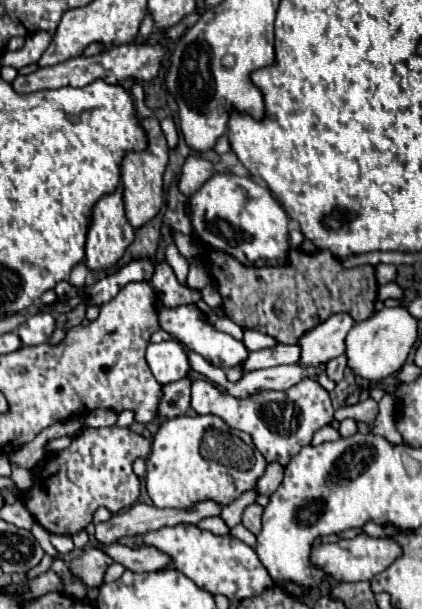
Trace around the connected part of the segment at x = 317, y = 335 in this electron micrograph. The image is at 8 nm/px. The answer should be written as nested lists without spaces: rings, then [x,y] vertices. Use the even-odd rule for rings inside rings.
[[[347,312],[333,314],[329,320],[321,322],[317,328],[301,336],[301,364],[313,366],[319,362],[329,362],[345,352],[345,336],[353,328],[353,316]]]

